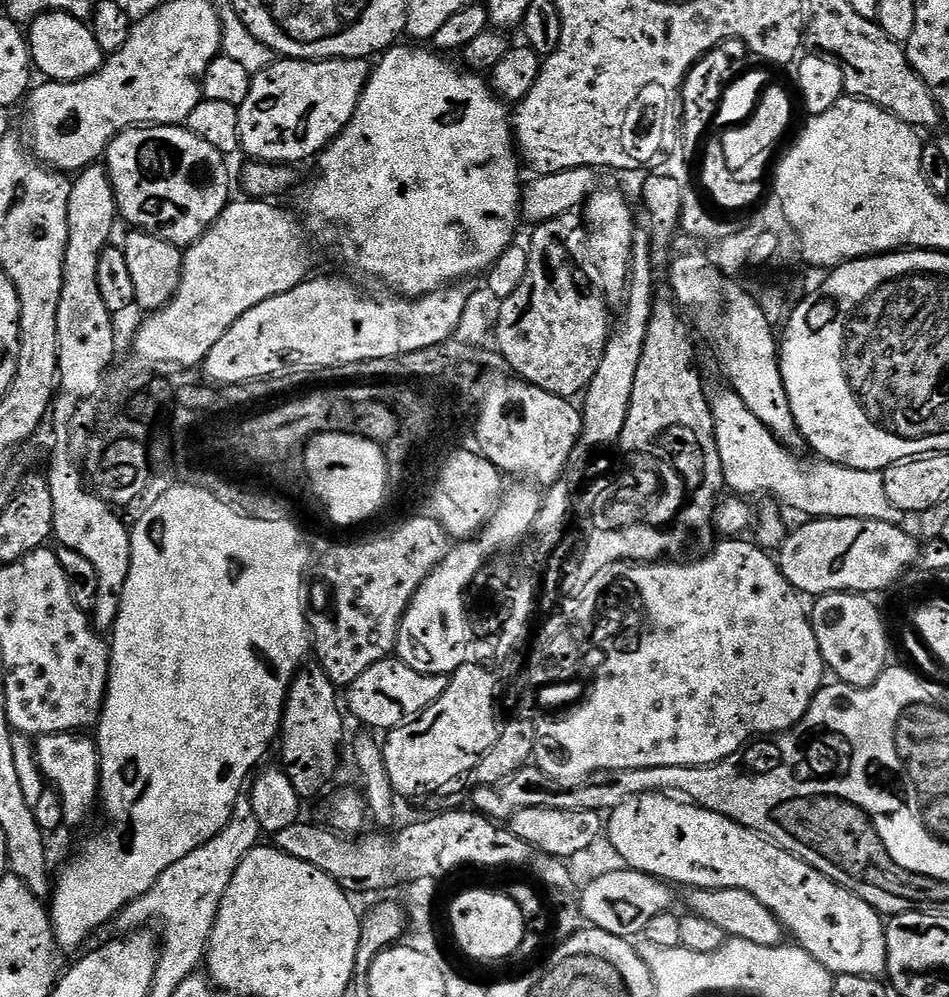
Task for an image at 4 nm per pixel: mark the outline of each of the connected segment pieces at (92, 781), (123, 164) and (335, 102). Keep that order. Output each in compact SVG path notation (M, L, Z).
M50 732L35 741L34 755L40 773L60 797L65 825L82 823L84 816L91 814L92 807L97 807L100 795L100 752L95 739L88 734Z
M157 124L155 126L137 126L128 128L124 132L119 132L113 140L108 143L106 153L106 167L108 177L112 183L114 190L114 198L116 199L116 210L121 221L124 220L133 229L141 232L148 232L151 236L156 236L159 240L165 240L176 245L177 248L187 249L189 244L193 244L198 238L202 238L202 234L206 234L206 230L217 220L222 214L222 210L230 202L228 196L228 164L229 161L218 150L214 150L214 146L209 146L207 142L202 142L202 138L198 138L198 134L191 132L187 126L177 126L174 124Z
M277 59L266 70L253 75L250 94L238 106L243 155L268 164L289 166L296 166L299 160L308 160L311 156L312 159L319 157L350 122L369 75L367 59Z

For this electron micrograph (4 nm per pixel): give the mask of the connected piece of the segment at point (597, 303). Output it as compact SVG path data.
M576 212L550 218L531 231L532 241L526 244L530 266L522 286L502 302L494 344L521 380L550 394L576 398L587 389L604 357L610 304L594 278L596 261L588 247L588 229Z

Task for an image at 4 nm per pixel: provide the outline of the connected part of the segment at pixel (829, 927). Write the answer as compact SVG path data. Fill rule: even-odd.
M643 792L640 796L626 798L606 816L606 840L625 860L633 872L645 872L669 885L685 884L685 889L694 888L737 888L746 890L762 902L784 927L785 933L792 936L797 945L812 955L818 963L836 976L870 976L880 978L888 971L886 958L886 927L881 913L877 912L858 894L846 890L826 878L814 866L802 862L766 837L743 828L738 822L722 814L714 814L699 808L683 798L663 792Z

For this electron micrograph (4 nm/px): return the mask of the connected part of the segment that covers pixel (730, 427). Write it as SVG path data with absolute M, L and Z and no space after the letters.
M725 390L711 397L710 418L716 423L716 445L724 467L724 483L729 489L732 488L733 493L752 498L755 492L769 492L770 495L777 496L772 498L779 501L785 509L788 507L796 512L805 512L805 517L808 518L862 518L891 524L901 523L902 514L898 506L894 506L894 502L890 502L886 494L883 471L867 472L847 468L841 464L827 462L803 464L802 461L795 460L792 457L795 455L772 437L770 430L766 430L766 426L762 426L762 422L758 422L758 418L754 418L750 410L746 410L742 398L738 398L738 394L731 390Z

